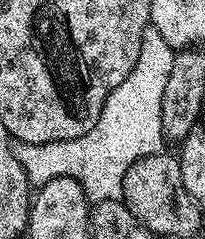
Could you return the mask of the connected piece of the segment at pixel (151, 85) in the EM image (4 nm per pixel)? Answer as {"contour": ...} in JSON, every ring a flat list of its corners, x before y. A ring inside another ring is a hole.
{"contour":[[147,29,142,36,140,55,126,80,110,92,98,122,86,136,78,136,65,142,51,142,41,146,21,145,18,159,28,173,28,181,39,188,52,180,69,178,82,188,82,192,95,204,102,200,120,200,124,197,124,177,138,160,154,156,165,149,162,132,162,91,174,64,176,54,172,46,162,40,154,29]]}

